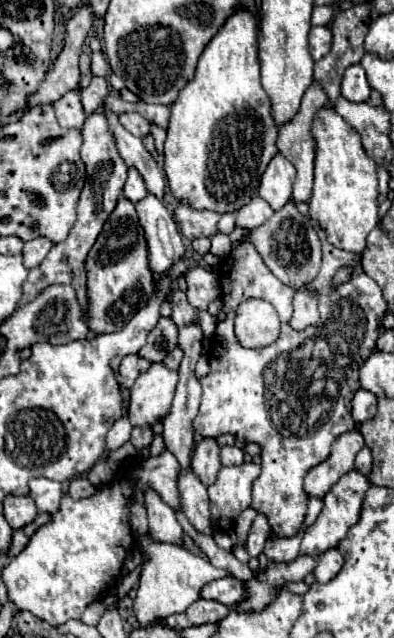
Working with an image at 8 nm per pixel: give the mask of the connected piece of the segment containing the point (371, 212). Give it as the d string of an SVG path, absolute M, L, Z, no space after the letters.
M324 107L316 113L312 123L312 137L316 141L316 161L314 161L314 193L308 201L310 217L316 219L324 231L328 231L328 241L332 245L340 245L346 251L362 253L366 247L368 233L378 225L378 179L376 179L376 163L366 155L362 147L360 133L346 123L342 115L338 115L332 107Z

